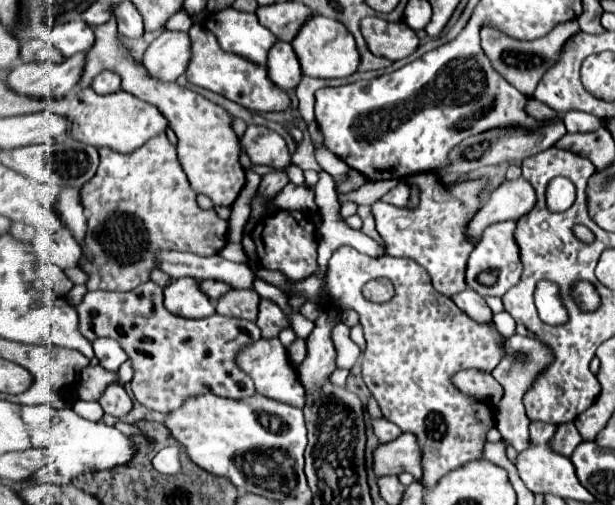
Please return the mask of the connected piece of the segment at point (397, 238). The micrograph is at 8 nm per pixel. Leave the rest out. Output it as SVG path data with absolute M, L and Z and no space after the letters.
M431 173L415 175L415 185L421 189L421 203L415 209L399 209L383 201L373 203L371 213L377 223L377 231L385 241L385 255L411 257L427 269L433 287L453 297L455 293L467 289L465 269L469 253L475 241L469 239L467 225L481 209L481 193L487 189L487 179L465 179L451 187L443 185Z

